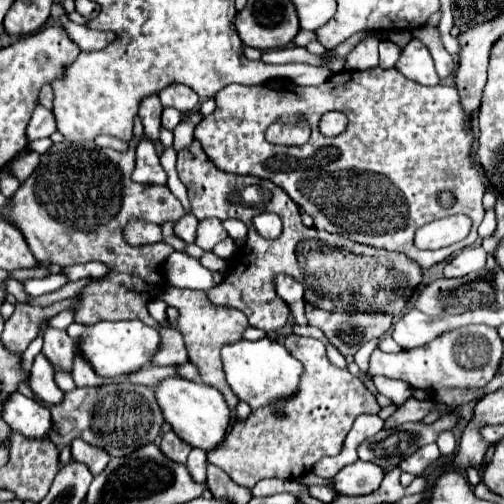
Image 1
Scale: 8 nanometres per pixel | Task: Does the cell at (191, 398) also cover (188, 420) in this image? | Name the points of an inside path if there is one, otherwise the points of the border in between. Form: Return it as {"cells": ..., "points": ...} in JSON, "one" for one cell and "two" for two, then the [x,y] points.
{"cells":"one","points":[[189,409]]}

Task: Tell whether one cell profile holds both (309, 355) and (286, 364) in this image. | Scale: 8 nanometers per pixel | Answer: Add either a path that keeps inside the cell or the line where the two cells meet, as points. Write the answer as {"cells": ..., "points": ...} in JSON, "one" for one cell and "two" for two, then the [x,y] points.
{"cells":"two","points":[[282,340],[286,349],[304,364],[304,374],[300,381],[299,393],[285,402]]}

